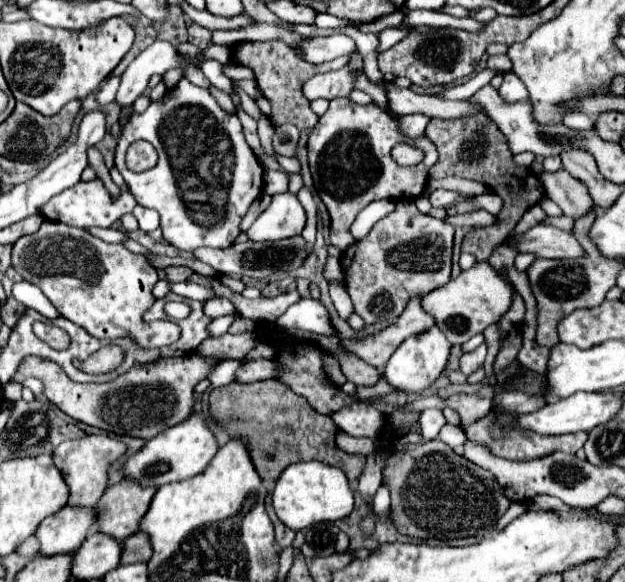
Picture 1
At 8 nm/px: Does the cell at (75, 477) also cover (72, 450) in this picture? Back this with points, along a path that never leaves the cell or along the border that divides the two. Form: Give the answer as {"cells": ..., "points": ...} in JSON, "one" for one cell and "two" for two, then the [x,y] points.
{"cells":"one","points":[[76,464]]}

